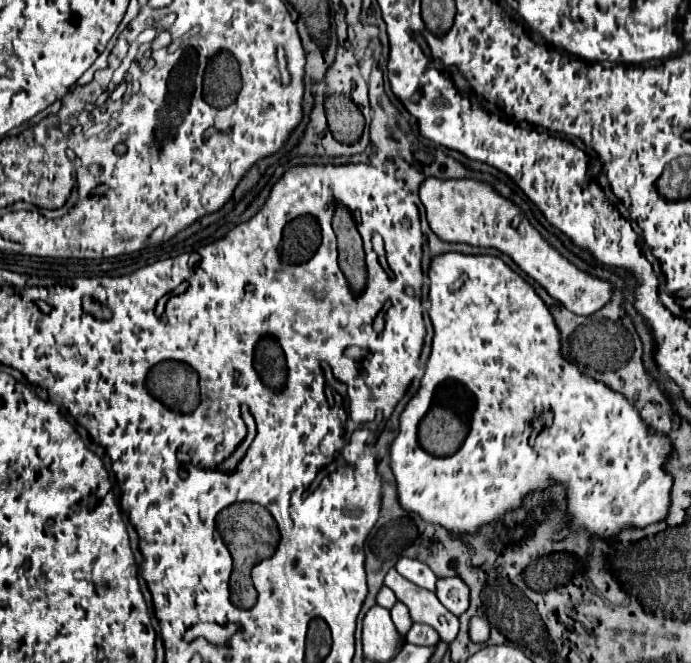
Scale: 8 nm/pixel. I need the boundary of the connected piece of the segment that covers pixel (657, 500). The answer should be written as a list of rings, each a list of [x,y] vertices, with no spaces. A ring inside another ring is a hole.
[[[448,252],[442,256],[436,256],[430,264],[430,320],[434,324],[434,342],[432,342],[432,354],[426,366],[426,374],[422,378],[422,386],[416,392],[416,396],[408,402],[406,410],[400,416],[400,434],[396,436],[396,440],[390,446],[390,466],[392,472],[396,476],[396,486],[398,486],[398,498],[402,508],[420,514],[426,522],[432,524],[440,524],[448,530],[452,530],[454,534],[474,534],[482,524],[502,518],[504,512],[514,510],[520,506],[524,494],[528,494],[530,490],[536,488],[546,488],[550,484],[550,480],[558,480],[562,484],[568,486],[568,510],[574,516],[572,524],[580,524],[582,528],[586,528],[590,534],[594,532],[594,536],[600,538],[608,538],[616,532],[620,532],[624,526],[636,526],[636,528],[644,528],[648,524],[654,524],[662,518],[666,518],[668,506],[670,506],[670,488],[672,488],[672,478],[670,474],[664,472],[664,460],[670,456],[672,452],[672,444],[666,436],[656,434],[654,430],[646,428],[644,420],[640,418],[640,414],[636,412],[636,408],[632,404],[628,404],[628,400],[618,394],[612,392],[610,388],[606,388],[602,382],[596,382],[592,378],[586,378],[578,366],[566,362],[560,354],[560,334],[558,328],[554,326],[554,318],[550,314],[550,310],[546,308],[546,304],[542,302],[542,298],[534,292],[534,288],[524,282],[514,270],[510,270],[500,258],[496,256],[466,256],[460,252]],[[434,398],[450,398],[450,404],[466,404],[466,420],[468,420],[468,436],[464,438],[460,450],[456,450],[452,456],[432,456],[428,454],[420,444],[418,444],[418,422],[424,418],[424,414],[430,410]],[[542,408],[552,408],[554,418],[550,426],[544,426],[540,436],[536,438],[534,446],[528,444],[528,436],[530,436],[530,420],[536,412],[540,412]]]

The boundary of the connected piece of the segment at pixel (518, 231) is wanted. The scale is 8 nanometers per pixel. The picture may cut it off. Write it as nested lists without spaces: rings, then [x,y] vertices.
[[[428,178],[420,186],[420,200],[426,208],[432,232],[444,242],[464,242],[480,248],[496,248],[508,254],[516,266],[534,278],[554,300],[578,316],[590,316],[612,296],[612,284],[580,272],[564,260],[528,222],[514,222],[520,208],[500,198],[490,186],[476,180],[438,180]]]

